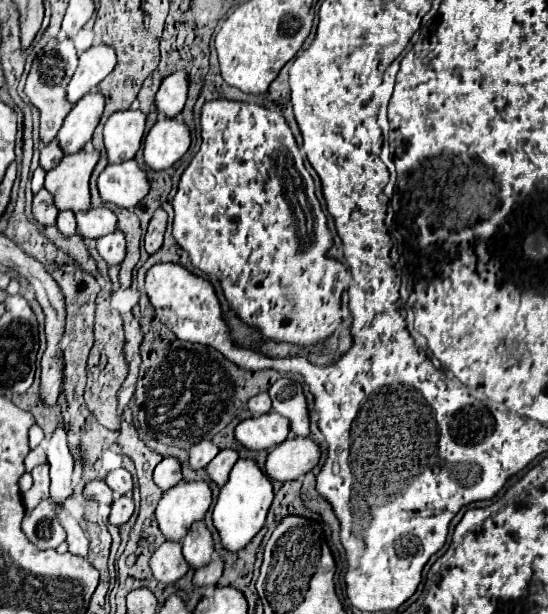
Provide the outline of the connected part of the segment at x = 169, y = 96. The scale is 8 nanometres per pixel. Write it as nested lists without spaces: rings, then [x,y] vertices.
[[[176,72],[172,76],[168,76],[156,96],[154,96],[154,104],[158,110],[158,116],[168,116],[168,118],[176,118],[186,102],[186,92],[188,92],[188,80],[186,80],[186,72]]]

